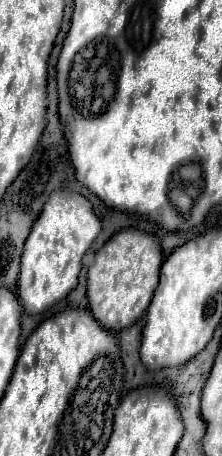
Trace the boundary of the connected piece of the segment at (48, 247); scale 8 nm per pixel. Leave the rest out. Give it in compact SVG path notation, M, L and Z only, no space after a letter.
M58 190L48 198L24 244L20 262L18 298L28 314L40 314L52 308L76 288L82 268L82 256L98 234L100 220L84 196Z

